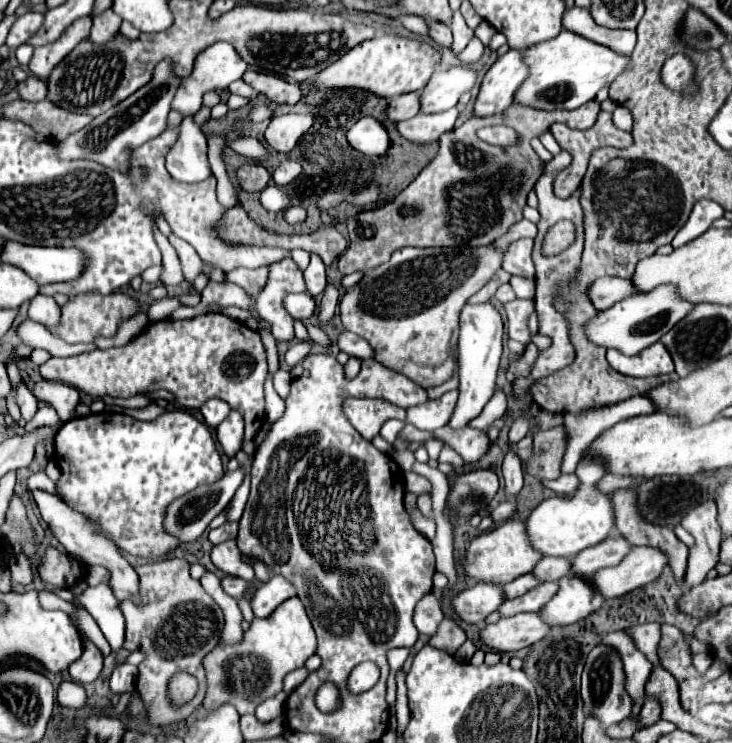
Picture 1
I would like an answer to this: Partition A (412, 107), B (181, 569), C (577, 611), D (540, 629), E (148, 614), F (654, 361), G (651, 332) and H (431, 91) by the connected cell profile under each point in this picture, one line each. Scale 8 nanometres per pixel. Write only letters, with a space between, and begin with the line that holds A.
A
B E
C
D
F
G
H

